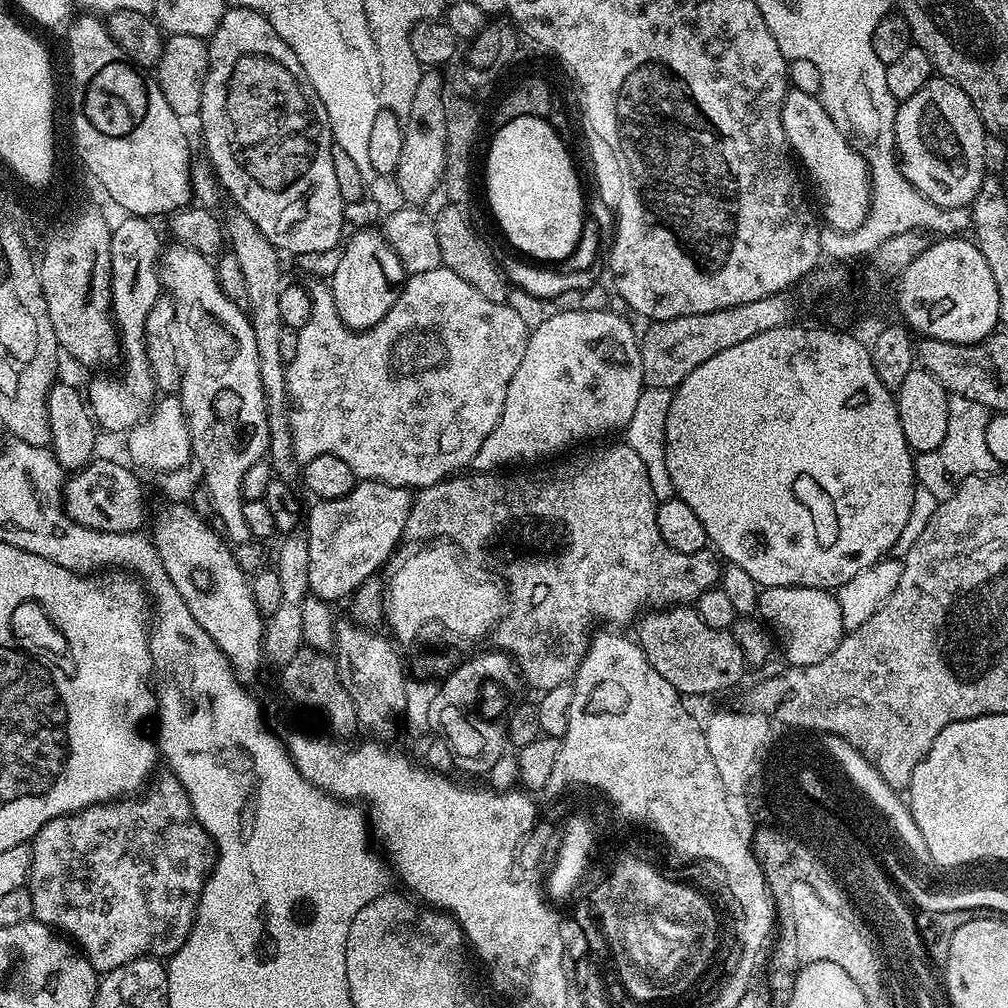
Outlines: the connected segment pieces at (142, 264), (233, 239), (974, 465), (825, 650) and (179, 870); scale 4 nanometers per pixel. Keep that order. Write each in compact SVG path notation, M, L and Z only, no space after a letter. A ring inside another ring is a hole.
M131 214L123 217L120 225L112 228L110 266L112 267L112 319L120 337L120 356L124 369L120 376L100 376L86 387L86 399L101 429L127 434L152 411L158 389L146 354L146 314L162 295L158 261L162 255L160 236L151 219Z
M232 210L228 216L228 224L226 220L224 229L230 250L238 258L242 275L245 277L247 309L254 330L254 338L257 336L276 336L276 340L279 340L280 332L284 327L280 316L280 294L284 287L280 266L281 255L254 226L254 222L250 222L250 218L246 218L246 214L242 214L239 210Z
M961 396L949 397L947 435L938 448L919 453L913 461L917 483L926 487L938 501L952 497L966 478L991 475L997 471L996 459L986 443L986 426L990 419L987 408Z
M764 588L760 593L758 612L764 615L767 627L774 633L775 639L784 647L784 656L789 665L805 668L814 662L822 662L826 654L830 654L840 644L846 634L843 624L842 610L837 597L823 588Z
M173 774L159 776L157 775L151 781L147 790L141 791L131 798L121 798L107 804L95 804L89 808L83 808L80 812L72 812L69 816L59 816L50 822L46 822L46 826L42 826L42 830L38 830L38 834L33 836L30 841L32 869L28 875L26 887L34 902L33 915L35 919L75 941L79 951L84 953L85 958L90 962L90 966L98 974L118 970L120 966L126 966L128 962L134 962L143 956L171 958L186 942L186 938L192 930L192 923L196 921L196 911L204 883L208 881L208 877L212 875L212 870L216 866L216 845L213 844L208 831L198 822L182 782Z

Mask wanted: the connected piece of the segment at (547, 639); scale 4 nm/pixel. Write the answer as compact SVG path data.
M627 442L608 444L605 448L592 448L589 452L582 453L581 456L572 456L569 460L554 465L553 468L540 468L537 472L516 472L513 476L500 475L504 474L499 471L453 474L446 480L439 480L437 484L431 484L429 488L419 489L413 495L404 534L409 541L412 539L420 540L416 542L451 542L465 557L468 555L472 560L485 560L497 572L495 575L499 577L506 589L506 600L510 607L501 615L494 629L495 647L501 652L508 653L515 660L523 683L527 687L529 684L532 688L540 688L541 693L546 693L554 686L571 681L572 677L576 675L582 658L588 652L590 639L588 623L591 620L605 620L608 623L605 625L608 626L620 626L616 624L628 623L631 625L645 610L659 610L669 606L688 606L697 601L704 591L717 587L722 568L719 563L716 565L717 557L711 551L679 553L678 550L672 549L667 544L659 532L658 518L656 517L658 501L652 495L646 466L642 462L642 458L638 458L638 454L634 454L634 450Z

